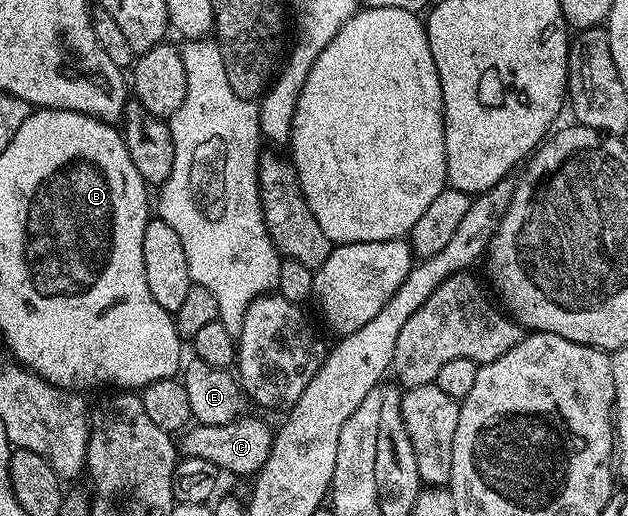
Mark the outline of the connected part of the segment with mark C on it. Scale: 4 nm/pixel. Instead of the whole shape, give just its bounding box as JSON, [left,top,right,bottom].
[178,415,273,477]

